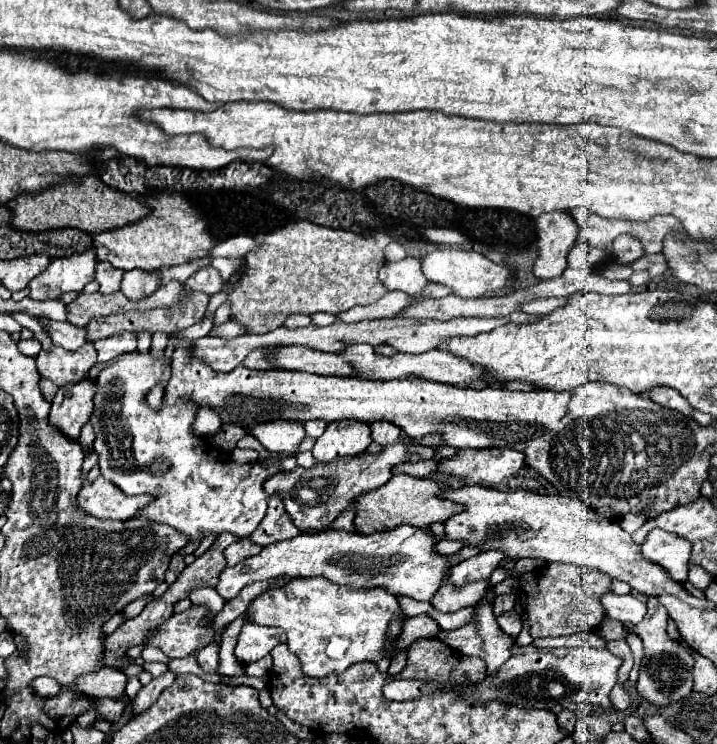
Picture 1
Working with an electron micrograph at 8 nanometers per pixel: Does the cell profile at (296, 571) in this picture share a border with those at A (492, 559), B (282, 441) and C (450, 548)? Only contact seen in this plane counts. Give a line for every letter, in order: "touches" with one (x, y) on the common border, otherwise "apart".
A: touches (448, 572)
B: apart
C: touches (440, 553)

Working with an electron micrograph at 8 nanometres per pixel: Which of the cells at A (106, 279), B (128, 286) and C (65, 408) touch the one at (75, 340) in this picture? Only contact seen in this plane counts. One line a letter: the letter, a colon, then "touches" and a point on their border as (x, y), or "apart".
A: apart
B: apart
C: apart

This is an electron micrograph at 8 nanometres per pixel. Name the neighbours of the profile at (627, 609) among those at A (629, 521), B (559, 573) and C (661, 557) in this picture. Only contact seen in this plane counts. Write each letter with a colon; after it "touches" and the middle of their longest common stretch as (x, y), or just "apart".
A: apart
B: touches (602, 604)
C: apart

